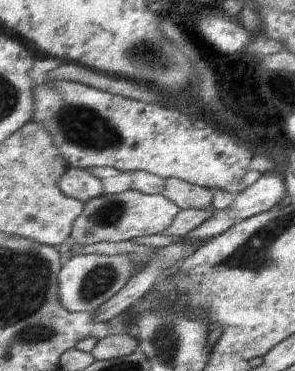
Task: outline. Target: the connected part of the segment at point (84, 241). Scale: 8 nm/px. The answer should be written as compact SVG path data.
M131 188L118 194L101 194L84 203L83 211L73 222L61 257L76 256L82 253L82 247L99 242L124 242L143 235L161 234L173 223L179 210L177 204L163 194L144 194Z

